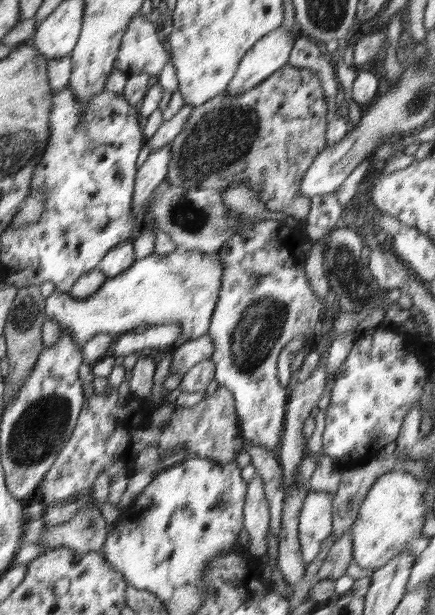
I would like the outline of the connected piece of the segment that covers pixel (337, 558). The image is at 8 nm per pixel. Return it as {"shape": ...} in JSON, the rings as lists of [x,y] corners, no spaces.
{"shape":[[[345,531],[331,546],[321,568],[315,574],[315,582],[321,580],[337,580],[346,574],[349,565],[354,562],[352,557],[352,531]]]}

